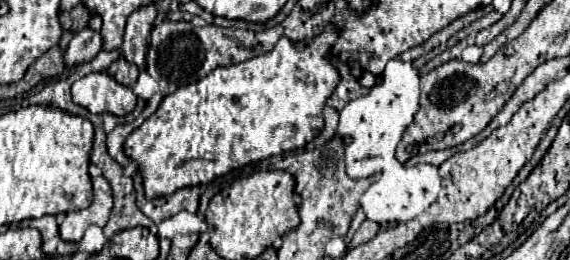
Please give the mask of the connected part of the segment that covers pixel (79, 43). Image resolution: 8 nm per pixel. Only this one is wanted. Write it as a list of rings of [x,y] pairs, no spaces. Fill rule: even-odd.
[[[83,29],[67,45],[63,53],[63,61],[67,61],[69,67],[81,65],[81,63],[91,61],[99,51],[101,51],[101,35],[97,31]]]

